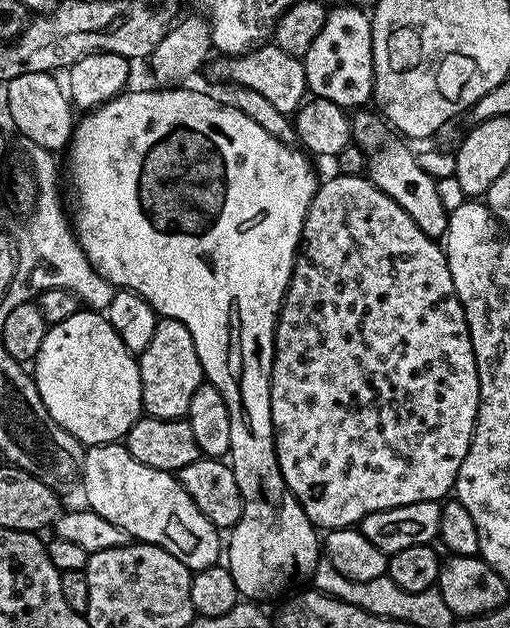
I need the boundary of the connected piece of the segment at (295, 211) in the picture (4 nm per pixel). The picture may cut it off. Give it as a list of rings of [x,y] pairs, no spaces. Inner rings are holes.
[[[154,87],[155,89],[137,89],[126,91],[113,97],[110,101],[104,101],[102,105],[98,105],[96,109],[86,112],[85,117],[76,122],[73,127],[73,134],[67,146],[67,154],[69,153],[69,185],[73,188],[73,215],[71,211],[71,228],[81,245],[81,250],[87,255],[87,259],[91,263],[91,267],[95,267],[95,271],[99,271],[99,275],[103,275],[103,279],[107,279],[117,289],[130,289],[135,291],[135,295],[139,295],[147,303],[151,303],[151,307],[157,312],[158,318],[170,317],[179,323],[183,323],[187,327],[187,331],[191,331],[191,339],[195,339],[195,351],[199,355],[199,363],[201,364],[201,371],[204,380],[217,388],[219,395],[223,395],[223,403],[227,403],[227,415],[231,415],[231,447],[227,454],[228,464],[233,466],[233,474],[235,475],[235,483],[239,483],[239,495],[243,499],[243,515],[239,519],[239,523],[235,523],[233,528],[227,533],[227,568],[231,579],[235,579],[235,587],[238,594],[242,598],[248,599],[253,603],[262,603],[268,597],[277,597],[280,593],[288,594],[296,581],[312,578],[313,572],[316,571],[316,565],[319,560],[319,533],[314,525],[307,519],[307,515],[303,511],[303,507],[295,499],[295,495],[287,487],[287,483],[283,479],[283,471],[279,471],[279,459],[277,458],[277,448],[273,442],[273,424],[271,423],[271,395],[269,394],[269,380],[273,374],[273,340],[275,339],[275,331],[277,330],[277,317],[281,314],[281,304],[285,298],[285,292],[289,286],[289,280],[293,274],[293,264],[297,258],[297,246],[301,244],[301,232],[303,231],[303,223],[305,216],[309,210],[311,199],[317,193],[319,184],[319,177],[313,174],[313,169],[309,166],[310,158],[306,156],[300,148],[284,145],[279,143],[279,139],[275,139],[275,135],[267,135],[267,131],[263,131],[263,127],[259,127],[259,123],[255,123],[255,119],[247,119],[247,115],[243,115],[243,111],[236,109],[234,105],[226,103],[224,100],[216,101],[213,97],[208,97],[205,93],[200,93],[197,89],[185,89],[187,87]]]

